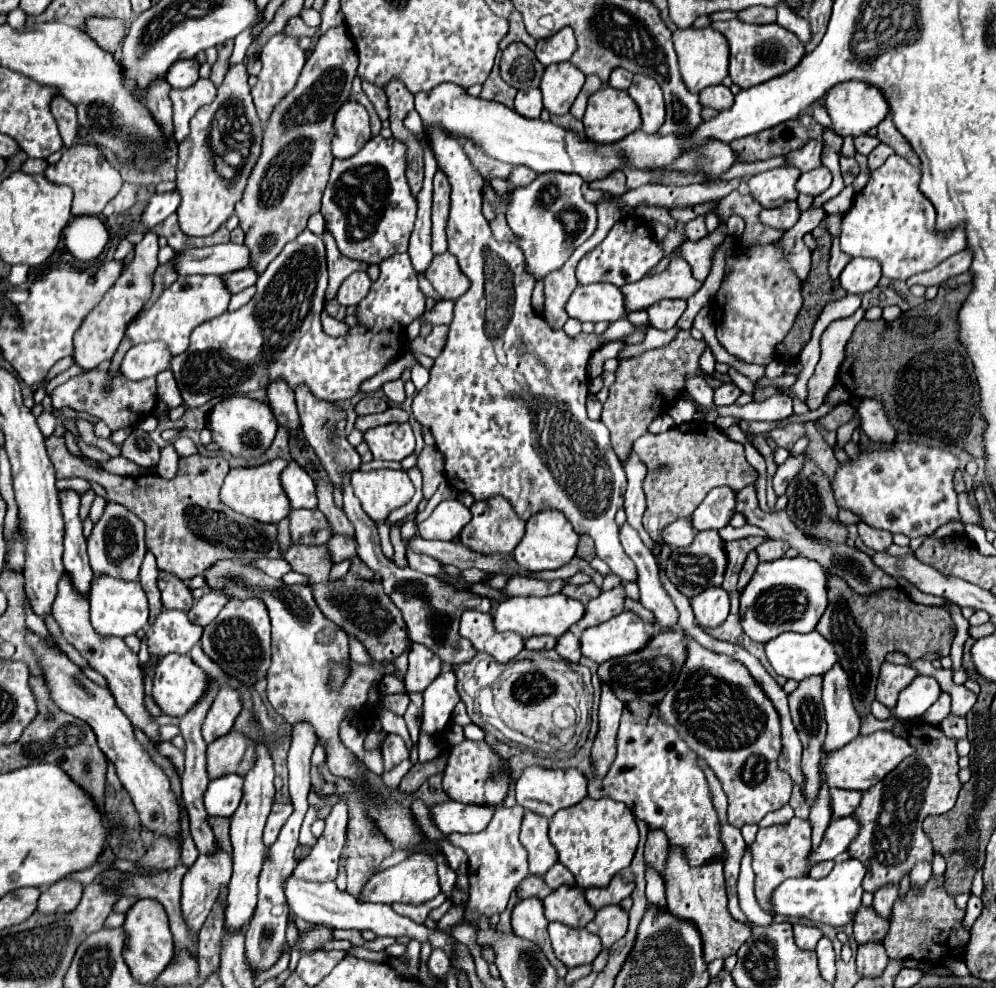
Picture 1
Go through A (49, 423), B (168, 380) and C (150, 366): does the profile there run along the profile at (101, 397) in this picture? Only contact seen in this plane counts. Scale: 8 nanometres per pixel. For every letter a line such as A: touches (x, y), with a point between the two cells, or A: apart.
A: touches (51, 402)
B: touches (156, 388)
C: touches (134, 380)

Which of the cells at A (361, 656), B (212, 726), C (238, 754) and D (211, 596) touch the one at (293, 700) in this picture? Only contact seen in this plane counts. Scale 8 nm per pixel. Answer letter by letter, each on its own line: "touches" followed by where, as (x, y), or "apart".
A: touches (362, 663)
B: apart
C: apart
D: touches (221, 588)

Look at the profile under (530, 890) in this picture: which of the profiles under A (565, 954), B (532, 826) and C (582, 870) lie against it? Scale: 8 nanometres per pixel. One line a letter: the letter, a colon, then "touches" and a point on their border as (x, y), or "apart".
A: apart
B: touches (536, 875)
C: apart

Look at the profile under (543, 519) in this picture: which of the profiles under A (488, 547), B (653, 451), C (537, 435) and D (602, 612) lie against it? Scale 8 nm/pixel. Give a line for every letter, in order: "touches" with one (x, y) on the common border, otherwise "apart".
A: touches (520, 539)
B: apart
C: touches (561, 513)
D: apart

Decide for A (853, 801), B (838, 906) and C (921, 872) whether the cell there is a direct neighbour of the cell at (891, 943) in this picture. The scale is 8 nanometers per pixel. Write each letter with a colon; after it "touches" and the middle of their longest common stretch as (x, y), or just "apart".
A: apart
B: apart
C: touches (923, 886)

